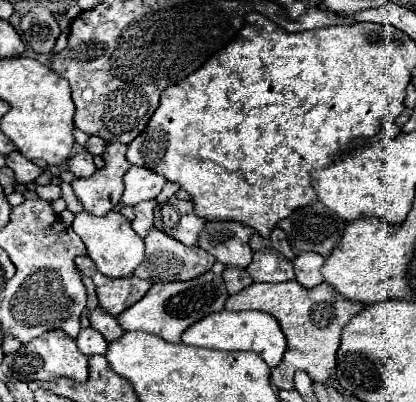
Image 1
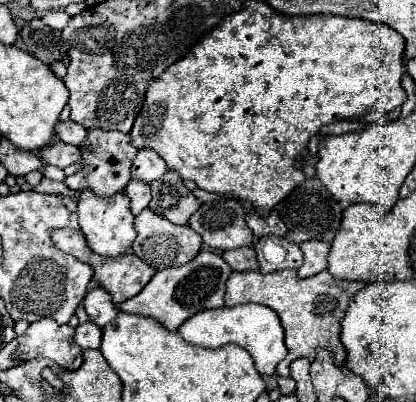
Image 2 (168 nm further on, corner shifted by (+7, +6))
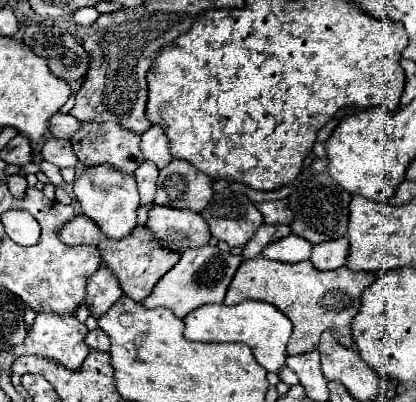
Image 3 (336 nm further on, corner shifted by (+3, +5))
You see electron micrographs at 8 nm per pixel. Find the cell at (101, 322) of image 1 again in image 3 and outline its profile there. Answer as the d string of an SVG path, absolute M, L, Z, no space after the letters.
M101 265L91 277L89 277L89 285L85 287L87 295L85 295L85 303L91 311L93 317L101 317L109 311L109 307L113 303L119 301L119 297L123 295L117 277L113 275L113 271L109 271L109 267Z

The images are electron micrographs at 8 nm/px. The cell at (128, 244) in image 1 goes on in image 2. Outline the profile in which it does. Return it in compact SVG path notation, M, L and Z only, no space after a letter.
M85 190L83 194L79 194L79 202L77 202L77 216L79 216L79 226L81 232L87 238L87 246L99 254L99 256L107 256L107 258L119 258L123 254L129 252L133 240L135 240L135 230L133 230L133 214L129 210L129 198L125 194L113 194L109 198L99 198L93 192Z

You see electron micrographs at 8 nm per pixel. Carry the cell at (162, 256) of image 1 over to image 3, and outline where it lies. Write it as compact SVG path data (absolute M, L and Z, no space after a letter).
M153 205L147 227L165 249L177 253L207 245L211 239L209 225L197 211L177 211L173 207Z

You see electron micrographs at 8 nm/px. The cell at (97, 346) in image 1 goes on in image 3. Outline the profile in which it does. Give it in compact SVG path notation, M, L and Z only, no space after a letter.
M99 327L89 331L85 335L85 343L91 347L91 349L97 349L97 351L109 351L109 337L107 333L103 333Z

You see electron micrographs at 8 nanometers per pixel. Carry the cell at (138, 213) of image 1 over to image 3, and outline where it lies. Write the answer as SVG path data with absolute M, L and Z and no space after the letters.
M145 159L141 163L141 167L135 171L137 177L137 187L139 187L139 195L141 195L141 203L151 203L155 199L155 181L157 181L159 169L155 163L149 163L149 159Z

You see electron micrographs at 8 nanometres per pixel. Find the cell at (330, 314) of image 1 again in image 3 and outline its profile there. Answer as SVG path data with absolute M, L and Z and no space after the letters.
M259 255L257 259L245 261L237 269L229 285L225 303L237 305L245 299L259 299L259 301L269 301L271 305L281 309L295 325L287 345L289 355L299 355L315 349L321 333L327 329L343 347L351 347L353 345L351 321L359 311L363 289L371 285L375 279L377 279L377 273L367 273L367 271L353 273L349 267L339 267L333 271L319 273L311 261L301 261L291 265L281 261L267 261L263 255Z

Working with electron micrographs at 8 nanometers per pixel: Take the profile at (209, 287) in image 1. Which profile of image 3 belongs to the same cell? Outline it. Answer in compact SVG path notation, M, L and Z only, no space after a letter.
M205 245L205 247L195 247L183 253L181 261L169 271L169 275L165 275L157 285L155 291L143 301L145 307L153 309L153 307L167 307L171 309L177 317L185 317L189 311L205 305L205 303L223 303L227 287L235 275L235 271L239 269L239 265L245 261L243 255L233 255L233 253L225 253L213 245Z

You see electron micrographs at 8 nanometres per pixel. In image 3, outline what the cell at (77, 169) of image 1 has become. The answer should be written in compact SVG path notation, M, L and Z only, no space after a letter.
M49 137L49 139L43 143L41 155L43 155L45 161L57 165L59 169L63 169L63 167L75 167L75 165L77 165L77 157L73 155L71 141L61 141L61 139Z

